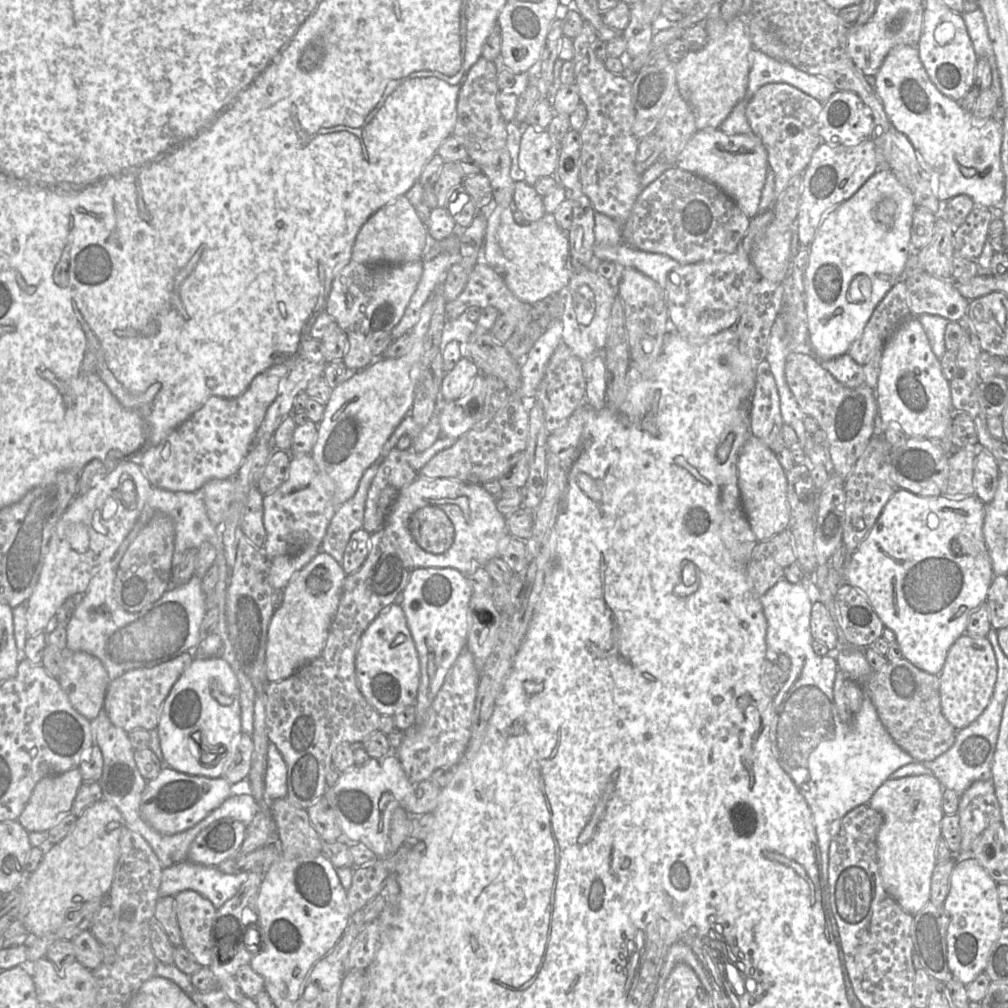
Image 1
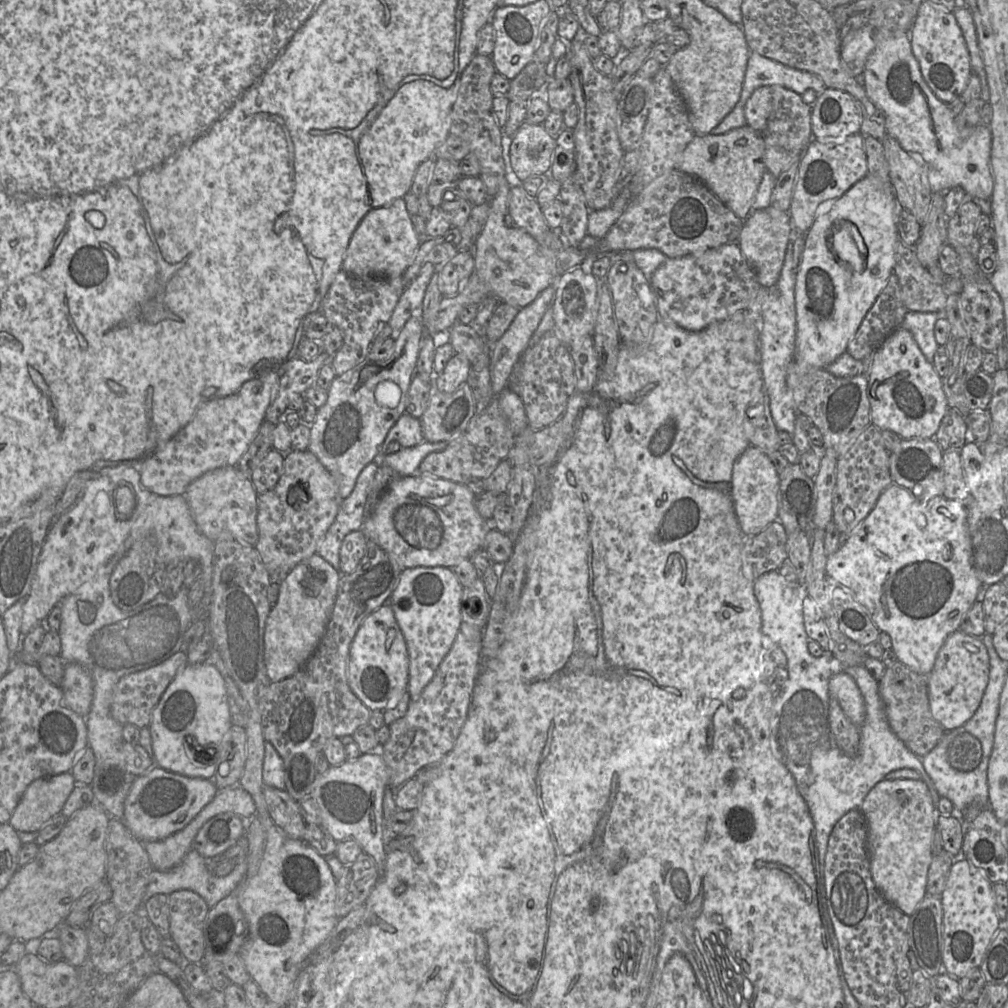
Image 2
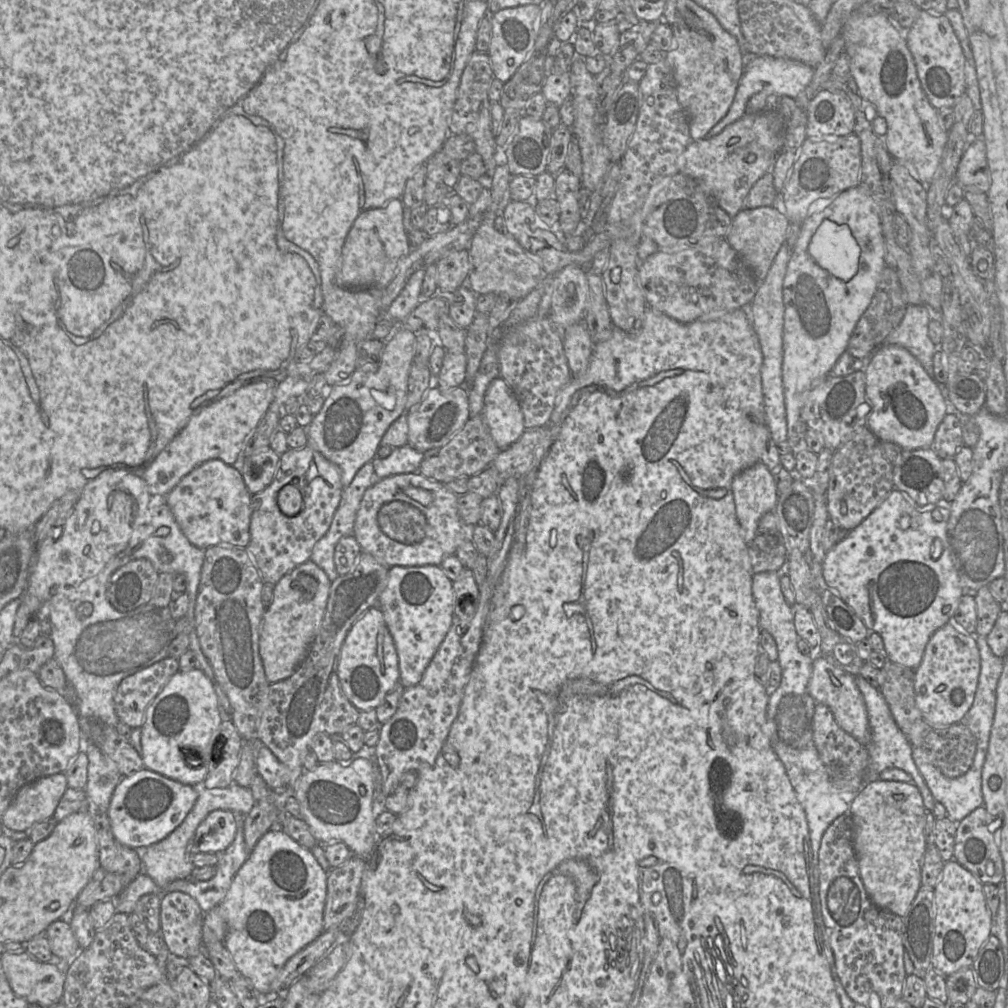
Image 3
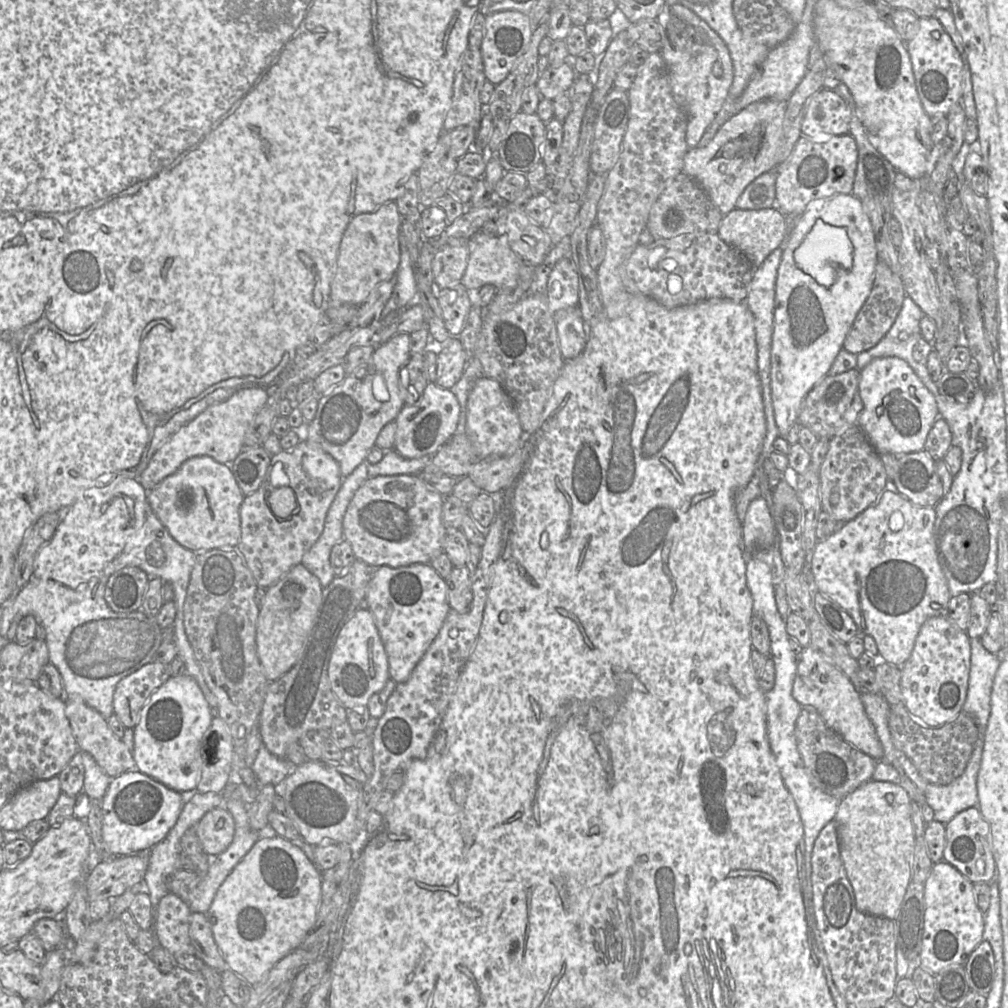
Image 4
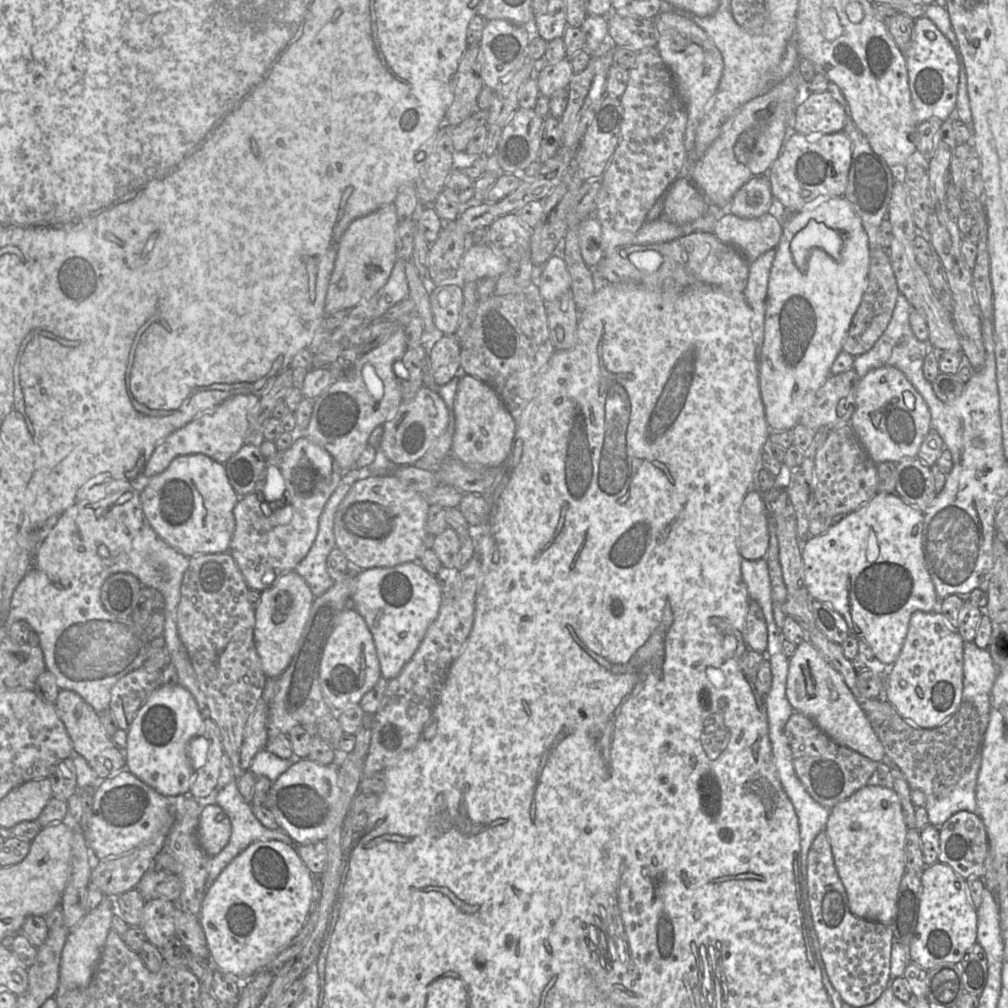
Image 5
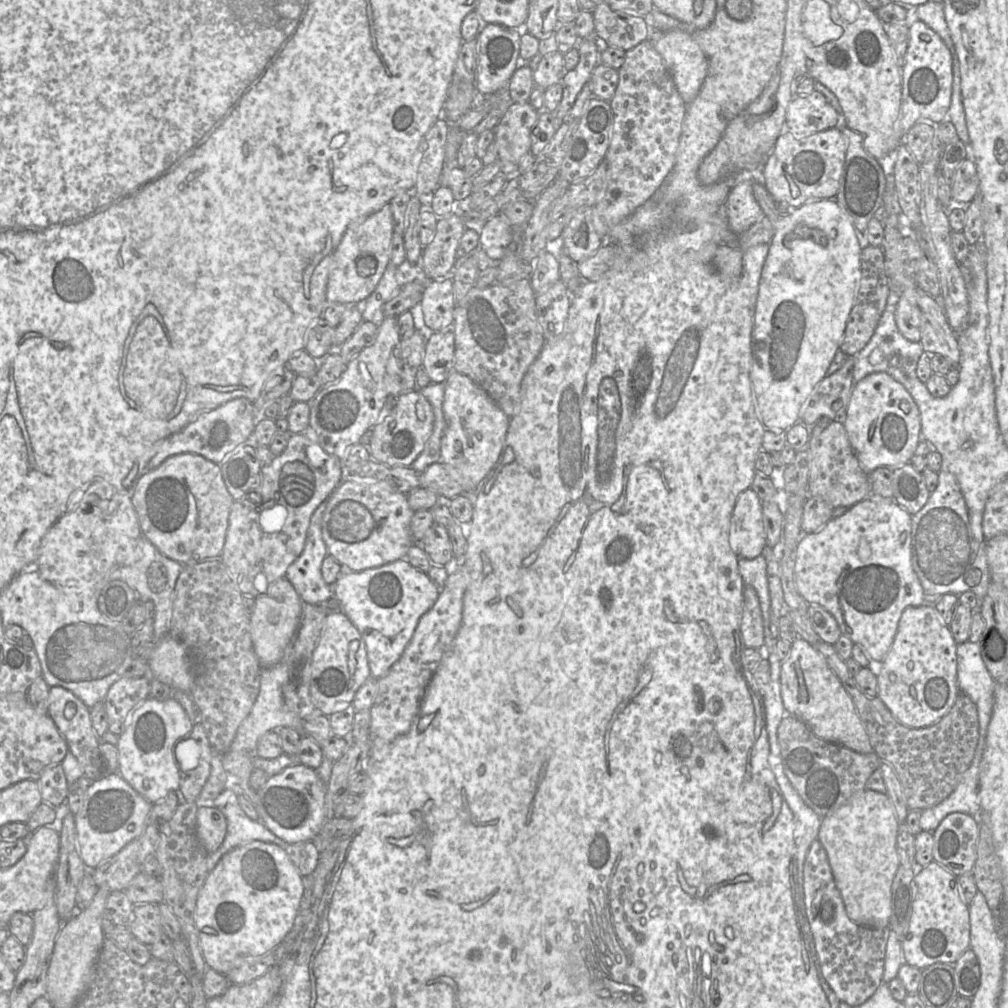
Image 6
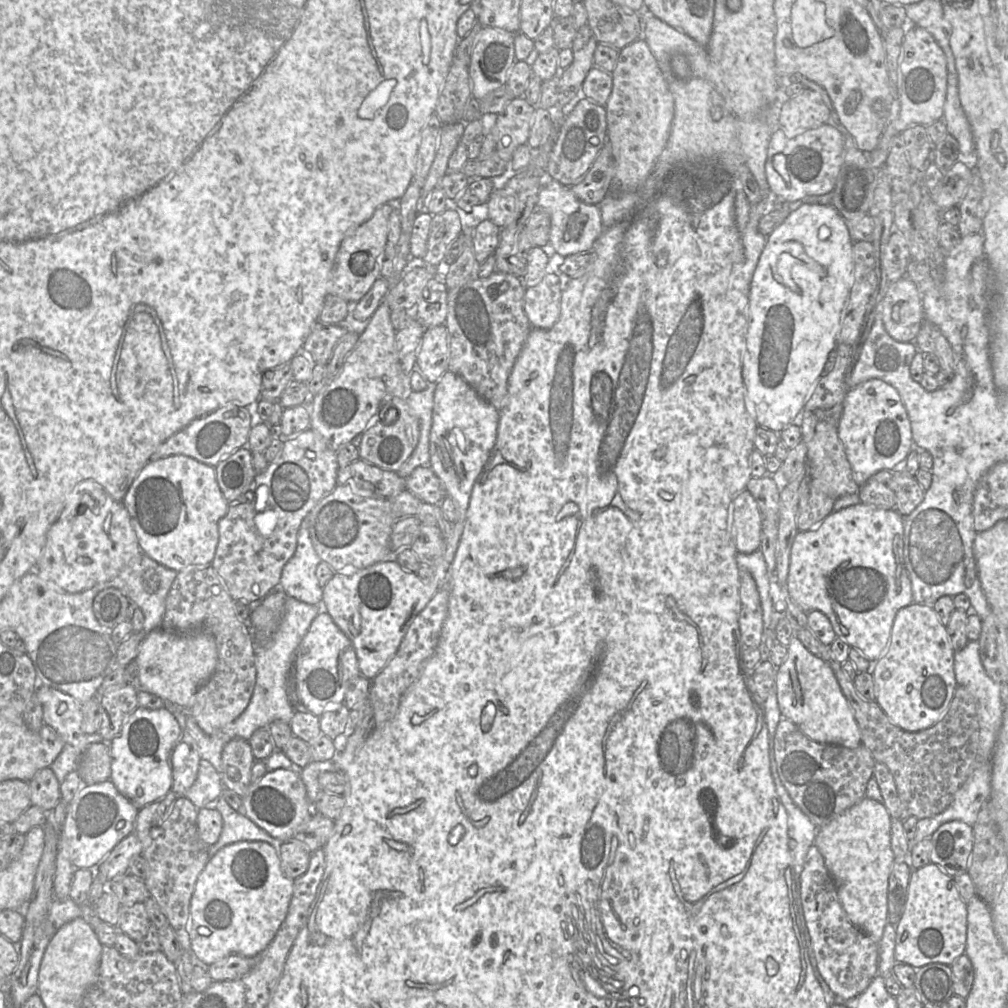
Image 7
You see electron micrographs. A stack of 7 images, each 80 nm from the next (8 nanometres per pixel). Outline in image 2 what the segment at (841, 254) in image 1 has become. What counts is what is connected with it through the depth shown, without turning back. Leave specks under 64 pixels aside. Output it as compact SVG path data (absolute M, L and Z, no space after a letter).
M867 175L836 199L828 213L815 218L805 234L805 247L795 284L795 359L800 364L825 369L847 352L849 341L893 273L895 249L897 241L900 241L897 223L902 210L892 183Z

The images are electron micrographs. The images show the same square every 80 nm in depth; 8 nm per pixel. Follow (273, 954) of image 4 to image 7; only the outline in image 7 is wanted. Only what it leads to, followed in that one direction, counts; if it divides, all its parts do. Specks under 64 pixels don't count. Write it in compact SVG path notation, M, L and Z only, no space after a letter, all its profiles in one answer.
M241 841L221 848L212 858L208 860L205 868L200 873L190 902L191 928L189 935L191 940L191 948L198 960L206 965L211 965L231 955L246 957L254 957L258 955L271 943L284 922L290 907L293 892L294 880L288 878L281 869L278 846L262 841Z

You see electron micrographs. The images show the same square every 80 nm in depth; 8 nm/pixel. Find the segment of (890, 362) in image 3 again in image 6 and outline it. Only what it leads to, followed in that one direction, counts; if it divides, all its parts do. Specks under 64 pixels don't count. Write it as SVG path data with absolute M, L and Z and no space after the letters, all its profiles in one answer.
M885 372L871 373L855 383L842 423L859 465L866 474L878 467L895 469L898 464L909 463L922 438L920 413L916 403L905 387Z

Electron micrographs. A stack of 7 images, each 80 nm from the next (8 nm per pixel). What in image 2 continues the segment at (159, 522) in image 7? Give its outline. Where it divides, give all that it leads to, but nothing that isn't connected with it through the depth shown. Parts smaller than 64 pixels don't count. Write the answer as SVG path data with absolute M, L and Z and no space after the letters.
M224 466L210 470L195 479L183 493L193 519L200 532L213 542L220 540L237 540L245 545L254 546L258 542L257 497L250 475L243 473L238 466Z

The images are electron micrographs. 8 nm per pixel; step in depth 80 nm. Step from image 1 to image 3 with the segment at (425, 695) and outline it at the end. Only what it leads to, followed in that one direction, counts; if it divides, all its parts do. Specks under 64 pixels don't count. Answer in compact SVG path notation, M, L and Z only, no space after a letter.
M439 566L389 567L388 582L378 604L393 638L399 661L400 682L406 687L416 685L446 637L454 620L454 592L452 581Z

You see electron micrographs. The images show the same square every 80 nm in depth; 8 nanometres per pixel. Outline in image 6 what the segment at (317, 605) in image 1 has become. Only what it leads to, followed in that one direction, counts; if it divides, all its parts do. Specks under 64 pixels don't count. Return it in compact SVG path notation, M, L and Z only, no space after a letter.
M285 576L272 582L267 592L256 598L250 624L254 651L261 668L272 667L284 658L287 648L294 643L302 614L303 601Z

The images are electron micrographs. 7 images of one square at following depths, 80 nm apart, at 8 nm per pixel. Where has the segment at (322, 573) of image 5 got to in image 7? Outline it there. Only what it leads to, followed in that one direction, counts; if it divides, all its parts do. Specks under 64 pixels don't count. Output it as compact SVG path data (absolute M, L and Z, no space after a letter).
M308 516L299 528L296 550L282 569L279 587L301 602L322 606L323 587L316 577L320 562L310 539Z

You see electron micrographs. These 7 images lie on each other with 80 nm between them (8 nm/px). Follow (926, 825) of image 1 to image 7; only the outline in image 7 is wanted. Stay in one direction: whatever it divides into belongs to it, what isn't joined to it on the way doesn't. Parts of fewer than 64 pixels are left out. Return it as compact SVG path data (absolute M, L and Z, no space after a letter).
M862 798L830 823L818 828L815 844L825 859L848 919L879 944L888 922L888 880L895 862L891 849L891 816L883 802Z

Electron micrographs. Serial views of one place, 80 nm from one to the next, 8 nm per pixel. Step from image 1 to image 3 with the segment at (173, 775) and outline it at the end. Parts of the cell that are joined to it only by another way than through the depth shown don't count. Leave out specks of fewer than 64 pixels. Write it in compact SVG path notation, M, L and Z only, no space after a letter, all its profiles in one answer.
M146 768L123 776L108 808L113 835L119 843L133 849L158 843L183 822L197 798L197 787L181 784Z

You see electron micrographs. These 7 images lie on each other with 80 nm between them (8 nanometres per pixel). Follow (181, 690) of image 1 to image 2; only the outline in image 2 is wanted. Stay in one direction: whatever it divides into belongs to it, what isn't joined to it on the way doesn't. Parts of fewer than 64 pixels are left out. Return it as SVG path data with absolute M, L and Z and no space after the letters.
M208 663L187 664L169 684L153 710L149 725L154 754L153 760L156 766L169 772L190 778L212 780L219 766L218 759L215 759L215 762L208 766L200 764L200 760L207 762L203 753L204 748L210 748L206 749L206 752L224 751L224 736L232 725L226 684L221 673L215 666Z

